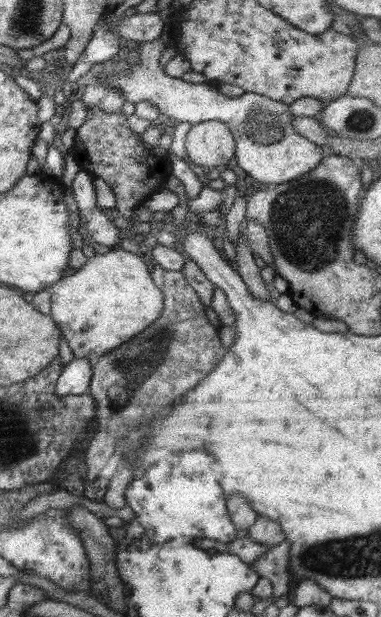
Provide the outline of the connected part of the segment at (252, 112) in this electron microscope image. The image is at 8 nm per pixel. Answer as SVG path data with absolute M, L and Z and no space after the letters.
M166 22L161 35L152 41L141 42L136 58L127 64L123 72L104 71L98 80L118 89L125 100L134 105L148 101L159 108L162 116L191 125L204 121L220 121L231 129L235 140L235 157L238 166L245 170L257 184L277 185L306 175L316 168L326 154L325 149L315 142L300 136L294 130L289 105L279 103L255 92L245 92L230 98L207 83L178 82L168 76L159 64L162 52L173 44L175 34L172 24Z

